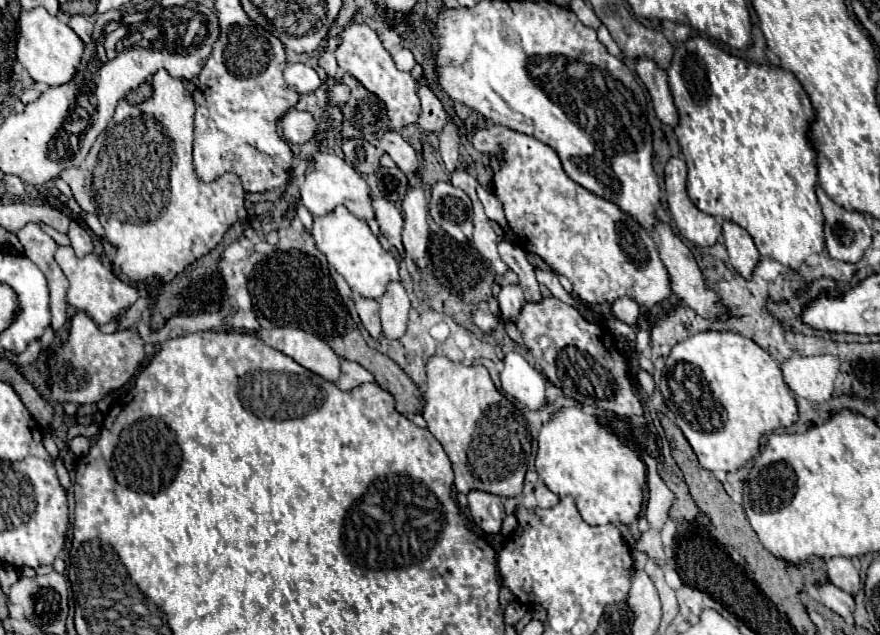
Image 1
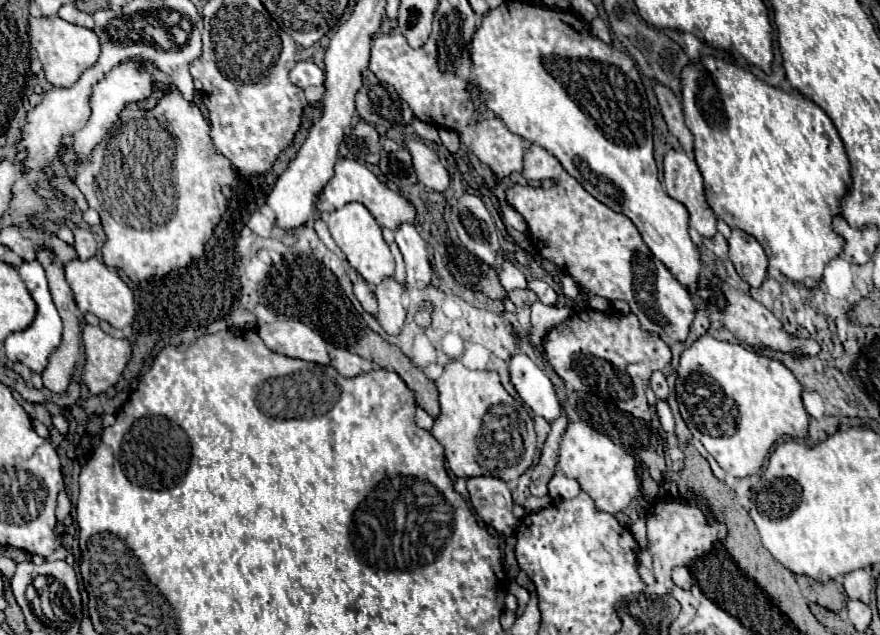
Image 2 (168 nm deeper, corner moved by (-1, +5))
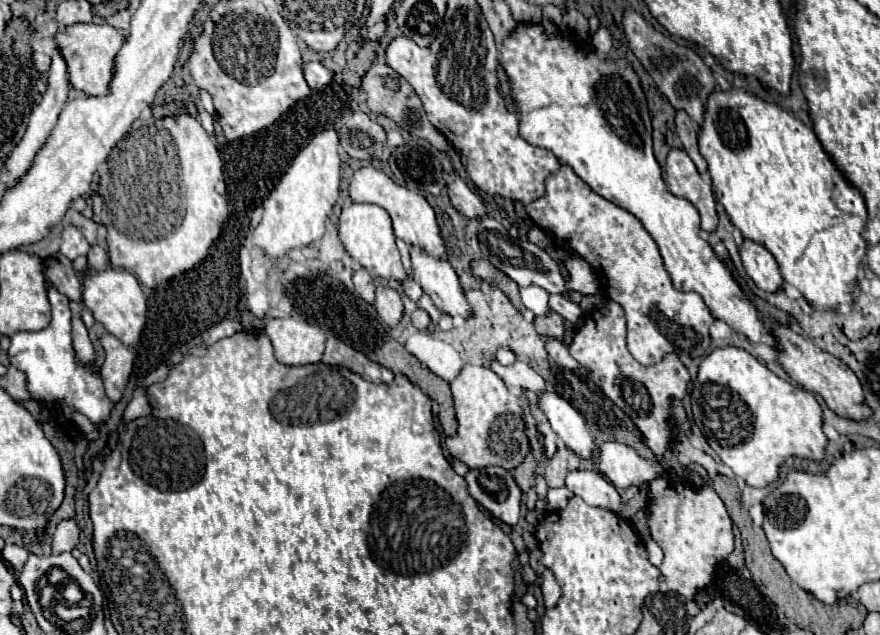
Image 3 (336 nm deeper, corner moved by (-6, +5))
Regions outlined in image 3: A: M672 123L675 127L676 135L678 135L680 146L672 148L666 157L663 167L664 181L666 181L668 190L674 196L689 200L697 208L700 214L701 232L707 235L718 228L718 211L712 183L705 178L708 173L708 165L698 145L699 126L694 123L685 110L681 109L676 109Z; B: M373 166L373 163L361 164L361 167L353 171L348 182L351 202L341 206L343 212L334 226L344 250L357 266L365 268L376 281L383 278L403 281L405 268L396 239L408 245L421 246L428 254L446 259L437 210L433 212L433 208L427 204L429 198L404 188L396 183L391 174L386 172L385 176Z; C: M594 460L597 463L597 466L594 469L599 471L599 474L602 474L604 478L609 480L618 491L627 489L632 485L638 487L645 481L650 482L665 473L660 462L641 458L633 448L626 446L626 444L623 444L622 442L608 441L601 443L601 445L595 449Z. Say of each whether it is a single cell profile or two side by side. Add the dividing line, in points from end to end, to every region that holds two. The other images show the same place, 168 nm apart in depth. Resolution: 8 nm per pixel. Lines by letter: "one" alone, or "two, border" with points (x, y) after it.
A: two, border (680, 145), (696, 169), (704, 176)
B: two, border (351, 202), (368, 202), (379, 205), (390, 217), (393, 234), (396, 238)
C: one

